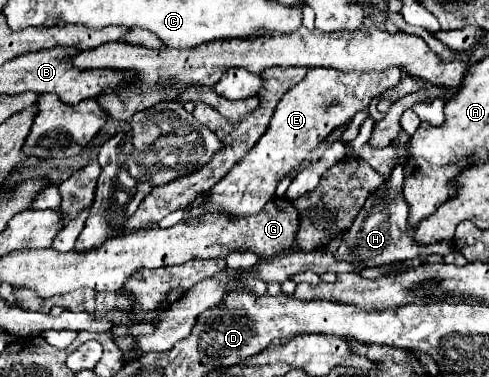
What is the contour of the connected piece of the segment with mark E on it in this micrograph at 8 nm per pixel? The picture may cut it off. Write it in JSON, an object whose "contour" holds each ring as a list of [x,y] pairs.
{"contour":[[[315,67],[307,71],[301,83],[291,87],[285,97],[275,107],[273,119],[265,135],[255,143],[255,147],[211,189],[209,199],[189,209],[189,217],[195,219],[207,211],[227,211],[233,217],[247,217],[259,213],[265,203],[275,197],[275,187],[279,181],[291,173],[297,173],[301,163],[309,159],[309,153],[337,127],[347,125],[355,113],[369,107],[371,99],[395,87],[401,81],[401,71],[365,71],[365,73],[345,73],[345,71],[321,71]]]}

